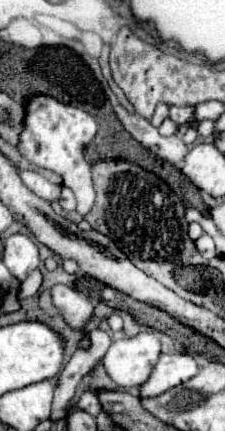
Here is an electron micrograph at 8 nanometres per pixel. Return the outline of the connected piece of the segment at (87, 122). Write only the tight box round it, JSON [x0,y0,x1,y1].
[18,95,96,215]

